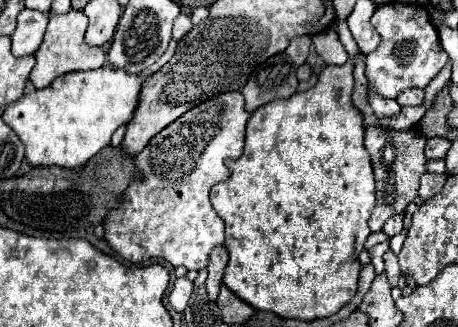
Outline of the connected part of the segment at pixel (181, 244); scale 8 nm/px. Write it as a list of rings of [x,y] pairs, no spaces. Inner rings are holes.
[[[231,91],[213,97],[207,103],[201,103],[199,107],[193,107],[191,111],[187,111],[187,115],[183,115],[183,119],[177,119],[175,123],[171,123],[171,127],[159,131],[159,135],[155,135],[151,143],[147,143],[147,147],[135,157],[135,165],[141,171],[141,179],[133,181],[127,187],[119,207],[111,211],[105,219],[105,241],[123,259],[131,263],[165,259],[173,267],[185,265],[189,271],[205,269],[209,263],[211,249],[225,241],[225,223],[211,207],[209,191],[215,183],[229,179],[231,171],[227,167],[227,161],[235,161],[241,157],[247,119],[249,113],[245,111],[243,95],[239,91]]]

